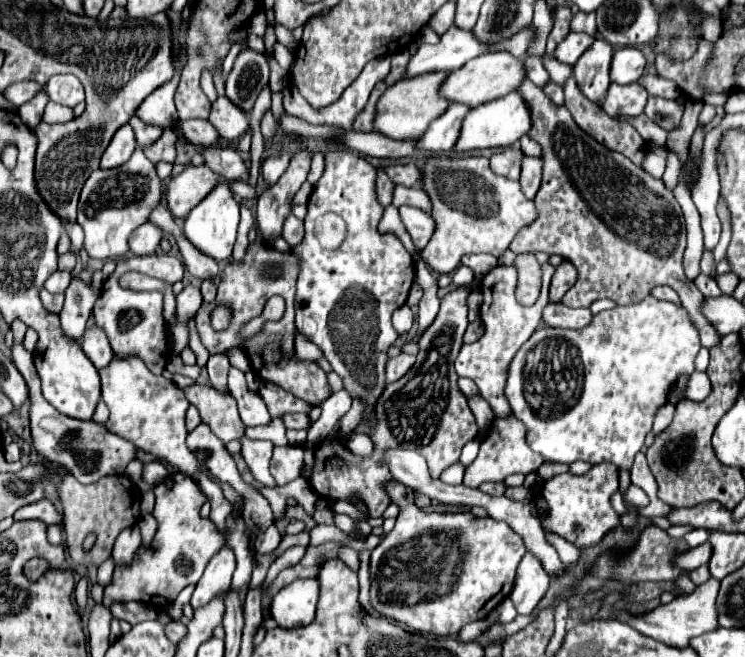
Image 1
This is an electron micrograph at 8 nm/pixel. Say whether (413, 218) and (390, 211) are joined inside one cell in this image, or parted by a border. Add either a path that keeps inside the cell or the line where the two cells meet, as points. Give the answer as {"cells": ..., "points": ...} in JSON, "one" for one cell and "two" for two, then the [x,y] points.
{"cells":"two","points":[[399,208],[401,219],[413,243],[417,249],[421,250]]}

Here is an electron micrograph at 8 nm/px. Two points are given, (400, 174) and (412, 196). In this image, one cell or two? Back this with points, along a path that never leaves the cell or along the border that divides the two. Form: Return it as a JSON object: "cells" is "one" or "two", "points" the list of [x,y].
{"cells":"two","points":[[396,186],[402,185],[405,187],[421,187]]}

